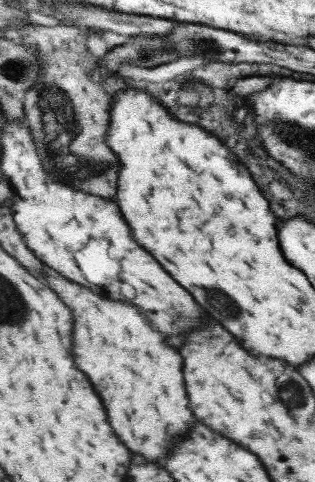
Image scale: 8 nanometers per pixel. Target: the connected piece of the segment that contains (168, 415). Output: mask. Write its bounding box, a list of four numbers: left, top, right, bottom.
[40,265,196,462]

